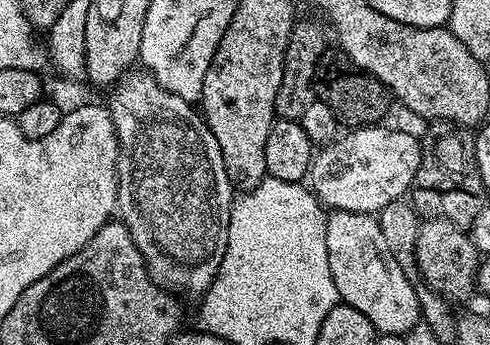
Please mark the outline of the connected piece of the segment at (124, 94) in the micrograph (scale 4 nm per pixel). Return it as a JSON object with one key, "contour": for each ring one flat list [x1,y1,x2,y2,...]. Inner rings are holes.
{"contour":[[133,68,123,74,111,87,110,94,112,99,106,102,106,110,112,115,120,145,116,173,119,221,132,233,134,244,138,244,138,252,142,252,155,282,181,295,203,295,212,286,226,256,234,201,233,179,224,167,222,148,218,140,214,140,214,132,210,132,203,113,176,92,168,91,144,68]]}

